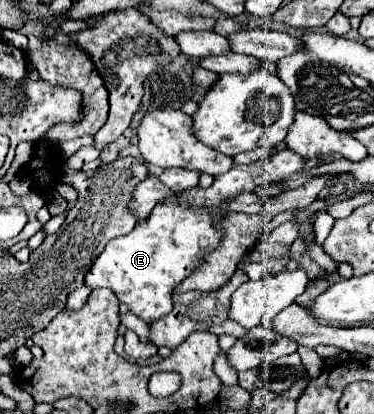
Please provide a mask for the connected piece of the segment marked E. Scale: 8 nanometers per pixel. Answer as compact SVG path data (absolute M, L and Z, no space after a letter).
M290 149L272 153L260 161L232 167L230 171L214 177L214 185L208 189L196 187L184 193L176 193L174 199L168 199L164 205L156 205L144 225L136 225L132 233L112 239L92 269L86 275L86 285L108 287L114 295L130 307L134 315L152 323L172 311L172 291L174 287L192 273L204 259L204 255L218 245L220 233L216 229L222 217L212 217L212 211L228 199L236 197L240 191L254 191L256 187L270 183L272 179L282 179L284 175L294 175L304 167L306 159Z

